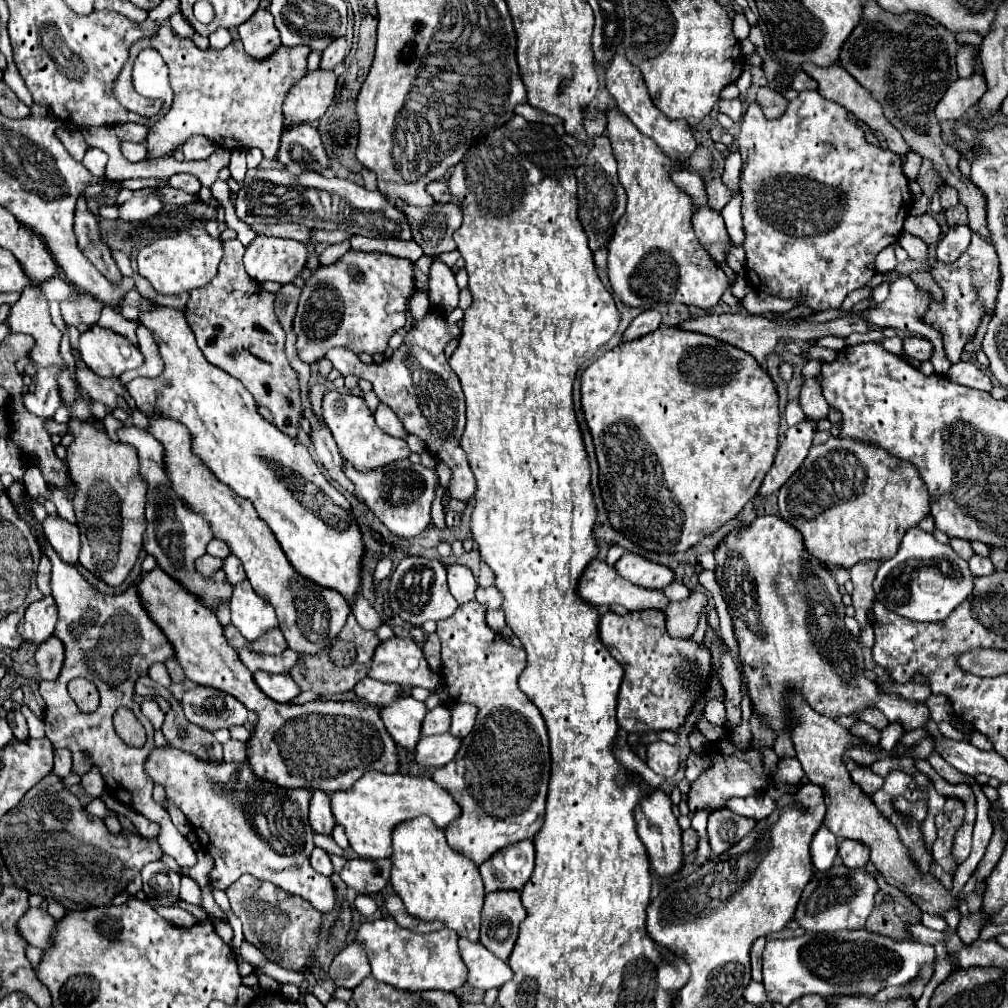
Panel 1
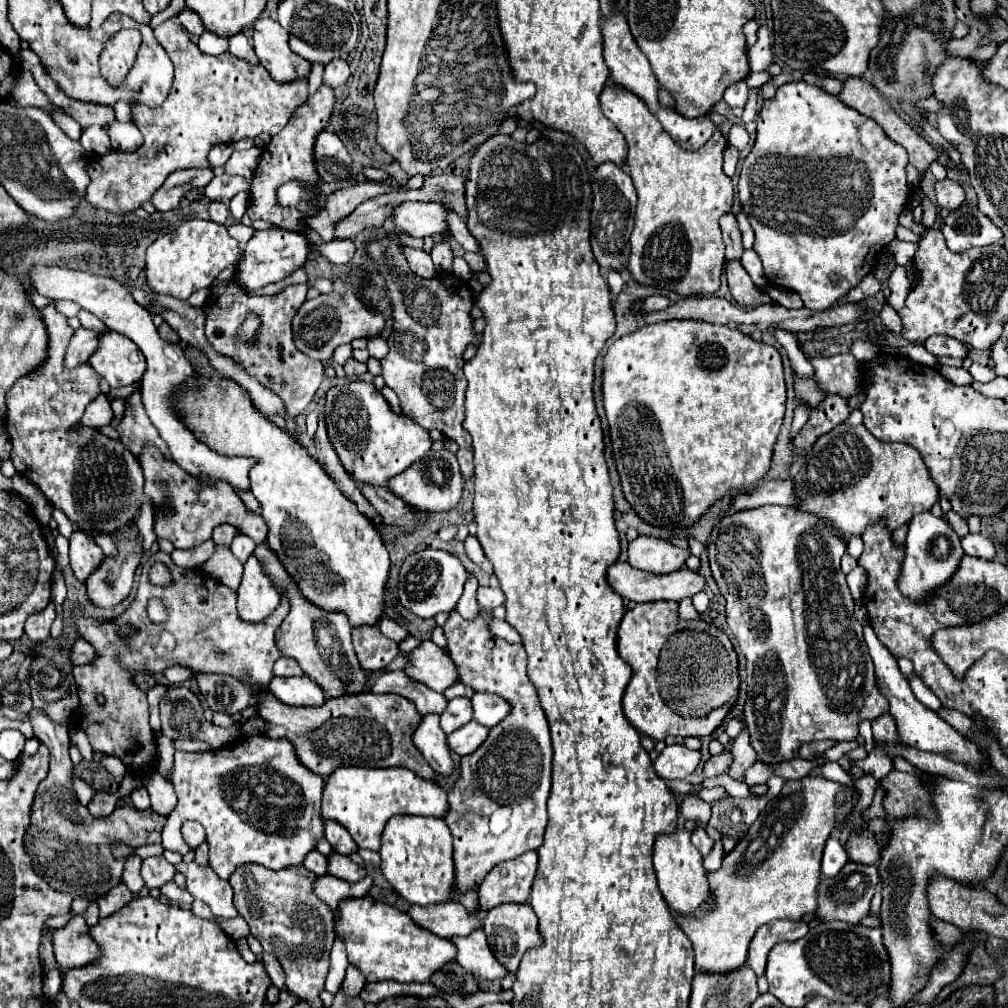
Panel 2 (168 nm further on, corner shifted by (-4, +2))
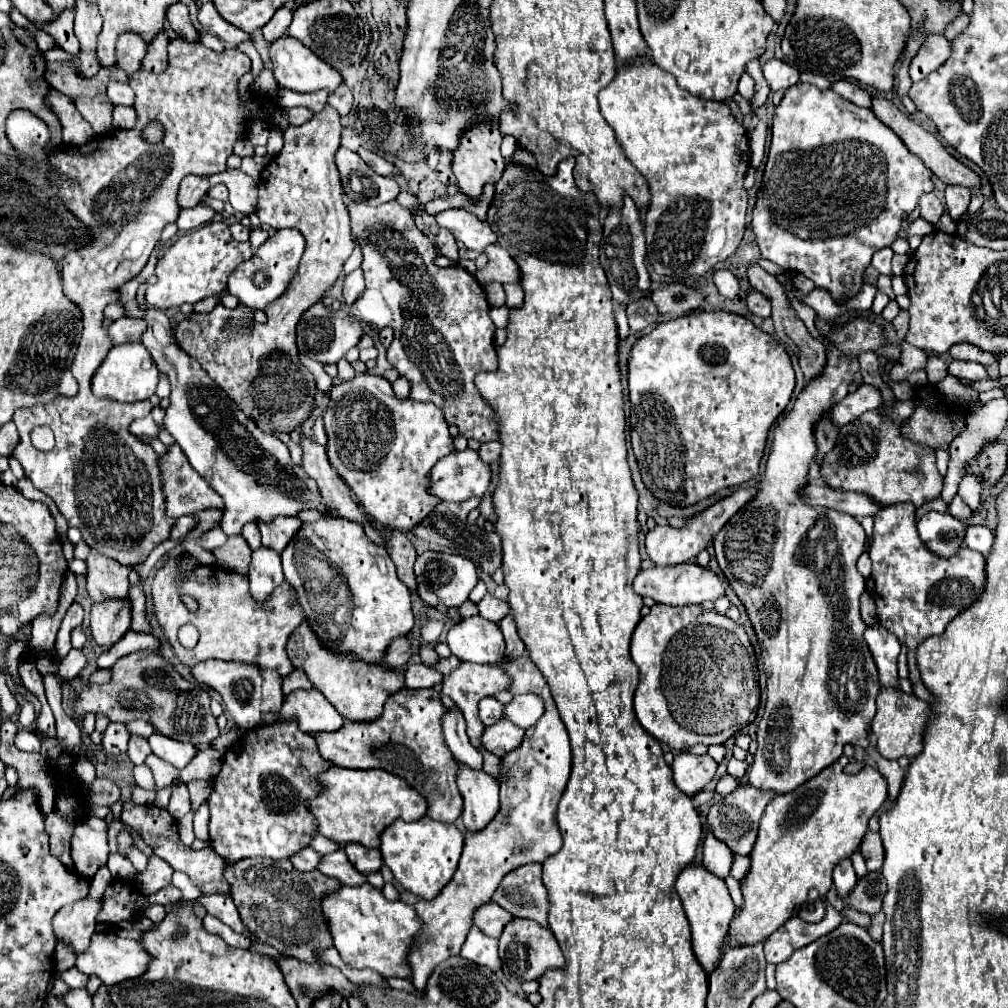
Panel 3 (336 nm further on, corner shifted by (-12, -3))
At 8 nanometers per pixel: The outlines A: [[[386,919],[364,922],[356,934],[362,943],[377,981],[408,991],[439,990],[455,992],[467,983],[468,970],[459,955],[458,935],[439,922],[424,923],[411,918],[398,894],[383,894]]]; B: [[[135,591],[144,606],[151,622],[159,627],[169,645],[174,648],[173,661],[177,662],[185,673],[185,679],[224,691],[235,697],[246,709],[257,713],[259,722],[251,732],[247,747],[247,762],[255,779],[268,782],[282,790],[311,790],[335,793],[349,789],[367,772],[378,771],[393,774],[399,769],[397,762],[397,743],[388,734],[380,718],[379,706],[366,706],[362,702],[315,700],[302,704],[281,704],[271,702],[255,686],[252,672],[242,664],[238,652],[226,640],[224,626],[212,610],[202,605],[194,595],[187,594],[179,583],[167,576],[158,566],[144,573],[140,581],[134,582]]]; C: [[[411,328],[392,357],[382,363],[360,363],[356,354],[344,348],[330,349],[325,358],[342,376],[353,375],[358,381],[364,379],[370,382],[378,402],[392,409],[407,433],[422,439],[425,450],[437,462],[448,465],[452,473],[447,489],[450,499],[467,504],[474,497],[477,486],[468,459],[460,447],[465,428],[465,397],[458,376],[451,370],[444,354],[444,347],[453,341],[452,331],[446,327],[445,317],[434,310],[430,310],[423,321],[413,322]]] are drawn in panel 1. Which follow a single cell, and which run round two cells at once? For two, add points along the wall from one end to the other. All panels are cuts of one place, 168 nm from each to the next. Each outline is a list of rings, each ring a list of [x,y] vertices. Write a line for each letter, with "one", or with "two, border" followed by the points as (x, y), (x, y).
A: two, border (386, 915), (390, 915), (400, 925), (415, 932), (428, 932), (443, 928)
B: one
C: one

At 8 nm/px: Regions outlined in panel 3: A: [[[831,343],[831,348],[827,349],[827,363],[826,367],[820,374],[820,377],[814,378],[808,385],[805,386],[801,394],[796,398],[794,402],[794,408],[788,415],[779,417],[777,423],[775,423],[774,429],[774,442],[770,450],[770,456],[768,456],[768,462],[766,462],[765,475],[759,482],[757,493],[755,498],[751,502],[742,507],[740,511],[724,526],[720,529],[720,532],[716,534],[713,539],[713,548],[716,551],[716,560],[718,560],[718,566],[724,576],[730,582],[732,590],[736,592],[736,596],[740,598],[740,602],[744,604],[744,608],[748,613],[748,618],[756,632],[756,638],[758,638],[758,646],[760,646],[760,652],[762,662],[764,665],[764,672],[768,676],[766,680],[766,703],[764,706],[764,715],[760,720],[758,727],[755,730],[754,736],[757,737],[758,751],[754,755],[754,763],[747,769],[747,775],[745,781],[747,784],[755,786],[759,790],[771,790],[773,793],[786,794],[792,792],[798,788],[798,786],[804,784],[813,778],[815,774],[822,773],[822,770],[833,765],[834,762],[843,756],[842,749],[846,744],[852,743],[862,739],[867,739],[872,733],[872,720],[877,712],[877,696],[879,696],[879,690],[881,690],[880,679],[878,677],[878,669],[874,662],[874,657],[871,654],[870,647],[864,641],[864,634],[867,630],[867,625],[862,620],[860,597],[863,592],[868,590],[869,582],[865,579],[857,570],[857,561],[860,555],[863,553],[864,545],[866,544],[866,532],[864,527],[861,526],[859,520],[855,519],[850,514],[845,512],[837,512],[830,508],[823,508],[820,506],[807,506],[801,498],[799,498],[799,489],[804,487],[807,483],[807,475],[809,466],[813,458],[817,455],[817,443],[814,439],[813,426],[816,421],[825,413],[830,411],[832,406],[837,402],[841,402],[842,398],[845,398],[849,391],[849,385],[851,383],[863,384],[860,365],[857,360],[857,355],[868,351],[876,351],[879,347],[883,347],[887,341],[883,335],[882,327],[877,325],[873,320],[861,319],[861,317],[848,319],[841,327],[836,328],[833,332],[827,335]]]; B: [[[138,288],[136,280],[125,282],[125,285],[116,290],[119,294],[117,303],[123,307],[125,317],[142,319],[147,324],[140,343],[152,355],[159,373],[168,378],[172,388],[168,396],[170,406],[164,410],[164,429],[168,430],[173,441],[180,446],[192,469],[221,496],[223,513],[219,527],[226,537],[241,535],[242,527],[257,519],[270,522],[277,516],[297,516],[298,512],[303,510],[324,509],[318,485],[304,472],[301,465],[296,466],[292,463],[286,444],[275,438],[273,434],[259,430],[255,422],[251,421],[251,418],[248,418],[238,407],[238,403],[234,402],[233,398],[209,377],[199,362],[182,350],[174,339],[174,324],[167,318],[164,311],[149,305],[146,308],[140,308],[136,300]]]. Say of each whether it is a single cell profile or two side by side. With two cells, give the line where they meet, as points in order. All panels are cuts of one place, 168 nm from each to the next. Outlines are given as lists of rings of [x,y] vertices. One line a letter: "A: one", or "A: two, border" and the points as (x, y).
A: one
B: one

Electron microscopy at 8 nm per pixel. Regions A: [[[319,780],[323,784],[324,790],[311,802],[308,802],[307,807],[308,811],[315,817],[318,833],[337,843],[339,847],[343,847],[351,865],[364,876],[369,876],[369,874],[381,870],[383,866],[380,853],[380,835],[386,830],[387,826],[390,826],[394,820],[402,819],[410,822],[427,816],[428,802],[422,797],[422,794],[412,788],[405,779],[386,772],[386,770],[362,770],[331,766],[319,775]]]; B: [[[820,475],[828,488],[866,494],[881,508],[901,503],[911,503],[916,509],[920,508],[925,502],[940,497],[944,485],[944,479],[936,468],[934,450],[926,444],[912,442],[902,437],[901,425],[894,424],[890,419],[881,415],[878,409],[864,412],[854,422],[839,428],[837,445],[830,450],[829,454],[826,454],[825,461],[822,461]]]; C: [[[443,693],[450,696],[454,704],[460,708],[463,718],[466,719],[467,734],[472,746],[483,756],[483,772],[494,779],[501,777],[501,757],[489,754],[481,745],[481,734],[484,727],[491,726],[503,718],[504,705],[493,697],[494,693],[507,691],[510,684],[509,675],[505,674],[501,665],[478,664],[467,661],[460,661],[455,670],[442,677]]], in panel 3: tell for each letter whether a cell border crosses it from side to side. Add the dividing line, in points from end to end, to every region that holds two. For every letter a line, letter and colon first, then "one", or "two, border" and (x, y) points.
A: two, border (343, 847), (350, 841), (353, 841), (366, 848), (379, 849)
B: one
C: two, border (492, 697), (484, 697), (477, 704), (477, 713), (484, 726)

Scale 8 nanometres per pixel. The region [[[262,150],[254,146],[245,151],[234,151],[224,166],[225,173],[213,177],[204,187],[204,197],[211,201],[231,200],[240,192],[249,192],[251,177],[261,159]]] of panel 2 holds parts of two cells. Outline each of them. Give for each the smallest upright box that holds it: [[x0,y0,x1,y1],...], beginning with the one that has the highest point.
[[224,146,263,180],[204,175,251,201]]

